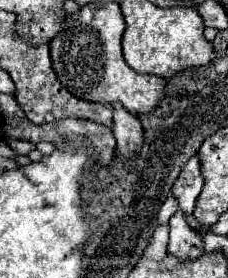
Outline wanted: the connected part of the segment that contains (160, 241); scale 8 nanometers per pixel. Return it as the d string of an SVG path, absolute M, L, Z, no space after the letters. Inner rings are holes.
M163 223L155 229L153 239L151 239L149 247L145 249L145 257L163 259L165 253L167 253L167 239L169 239L169 223Z

